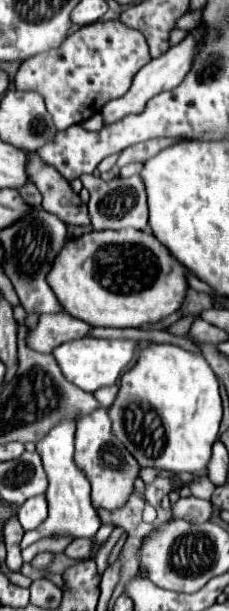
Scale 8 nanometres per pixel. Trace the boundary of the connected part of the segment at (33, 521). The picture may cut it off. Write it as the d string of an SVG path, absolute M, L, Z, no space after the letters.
M45 495L27 499L27 501L19 507L17 517L19 517L19 523L21 523L23 531L37 529L37 527L47 519L47 501L45 501Z

